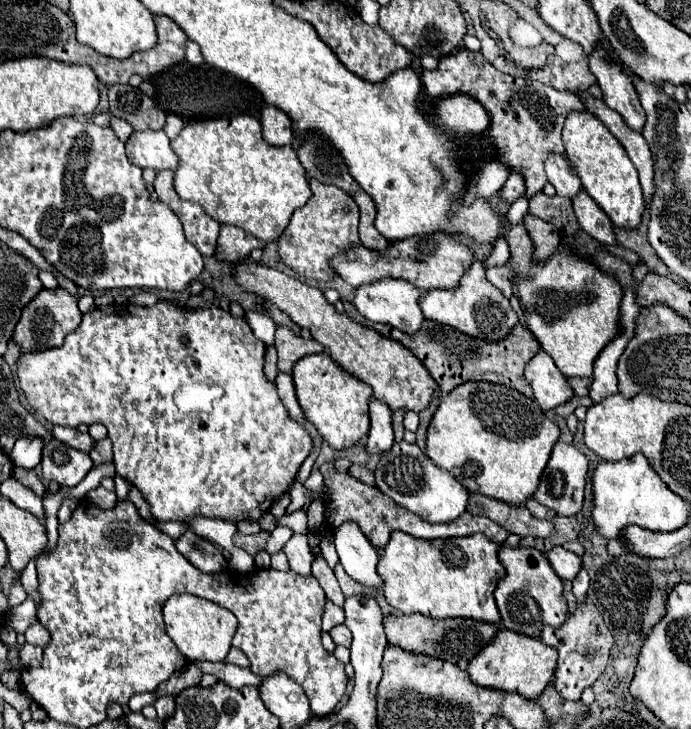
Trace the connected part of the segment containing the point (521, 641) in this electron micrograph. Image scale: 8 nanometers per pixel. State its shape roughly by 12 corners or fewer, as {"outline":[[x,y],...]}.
{"outline":[[498,630],[468,662],[478,686],[534,700],[556,650]]}

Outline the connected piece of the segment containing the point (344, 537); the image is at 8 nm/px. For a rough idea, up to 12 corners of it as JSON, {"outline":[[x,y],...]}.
{"outline":[[356,528],[334,534],[340,564],[352,580],[382,588],[376,548]]}

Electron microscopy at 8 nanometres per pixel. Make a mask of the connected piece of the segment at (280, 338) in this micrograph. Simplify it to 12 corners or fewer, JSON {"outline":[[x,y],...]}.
{"outline":[[286,326],[276,328],[278,370],[324,352],[320,342],[304,340]]}

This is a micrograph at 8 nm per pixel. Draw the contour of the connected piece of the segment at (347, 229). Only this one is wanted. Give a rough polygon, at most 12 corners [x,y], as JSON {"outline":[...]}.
{"outline":[[310,180],[278,250],[298,276],[334,278],[330,256],[360,244],[358,206]]}

